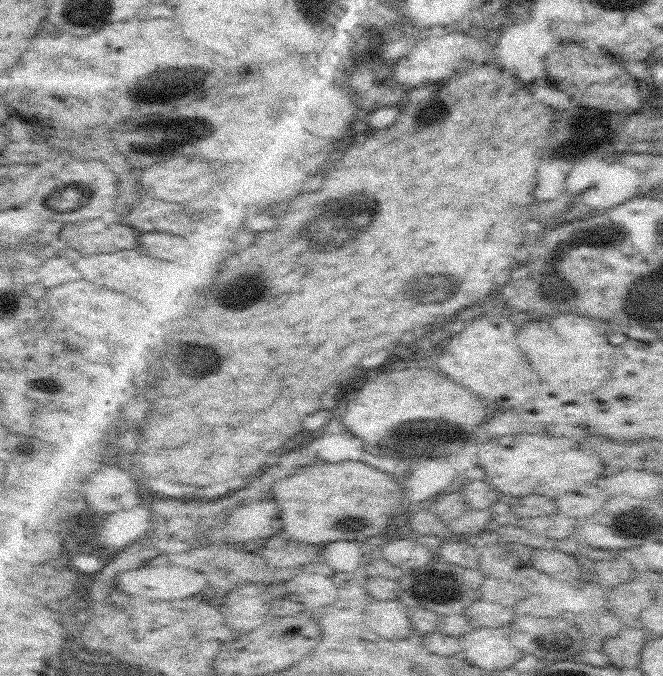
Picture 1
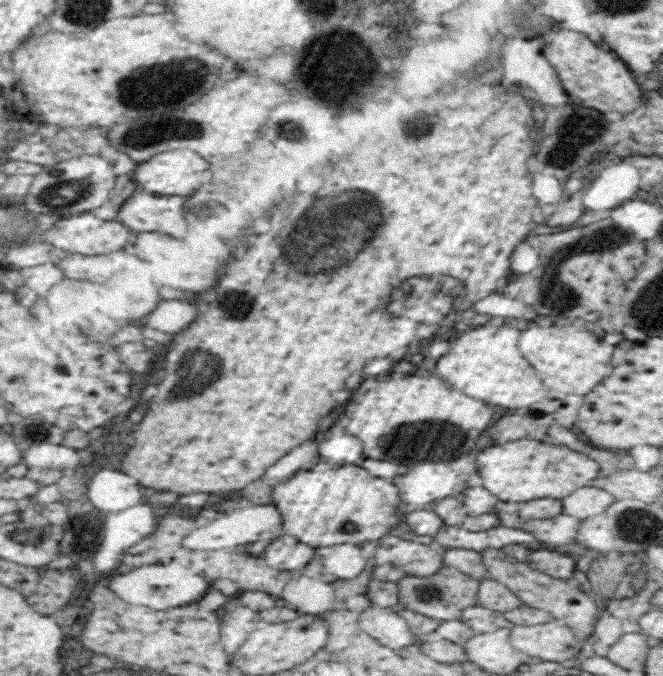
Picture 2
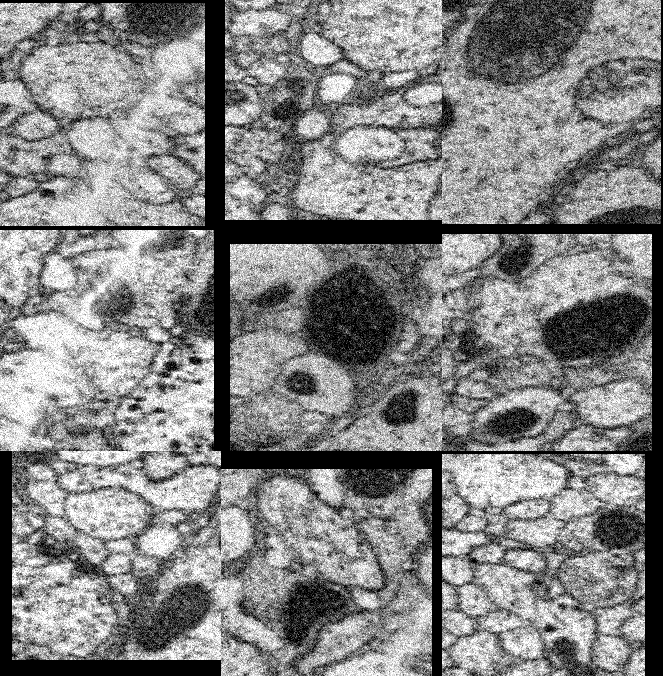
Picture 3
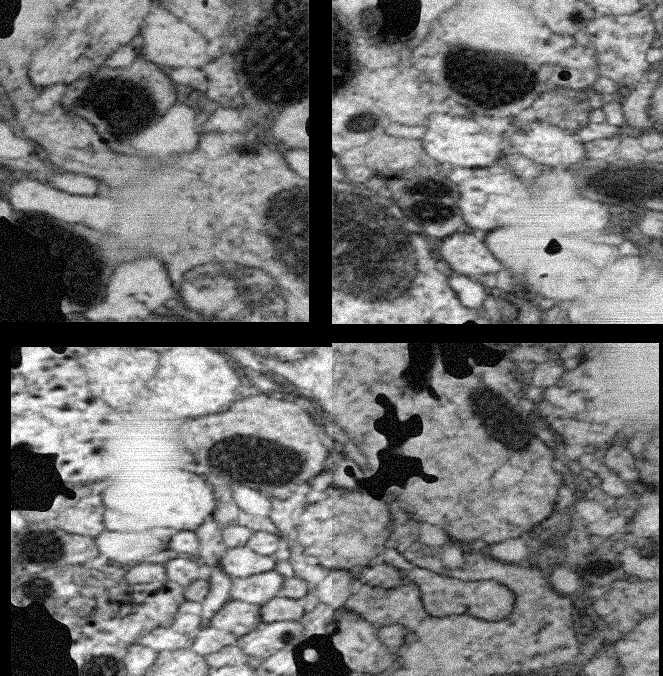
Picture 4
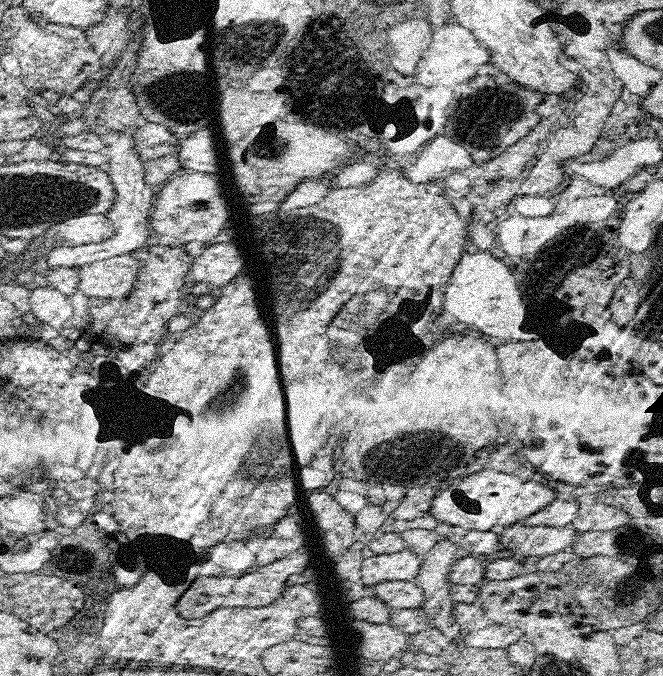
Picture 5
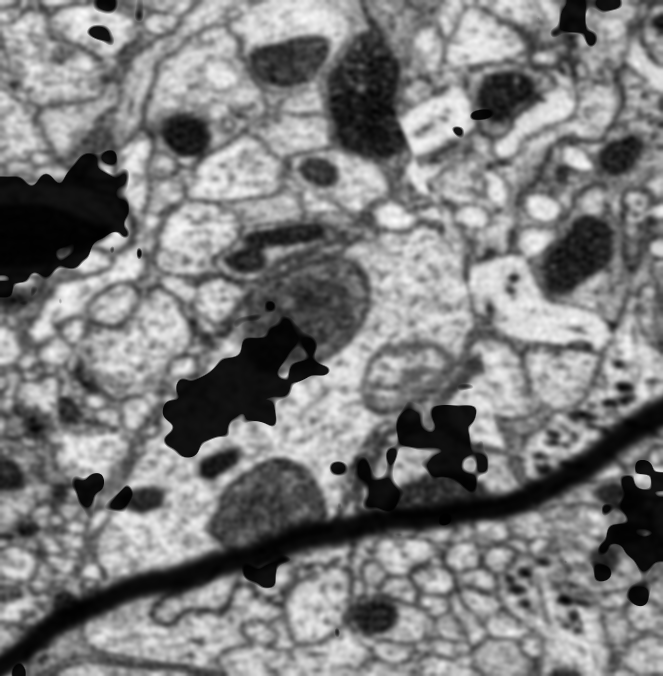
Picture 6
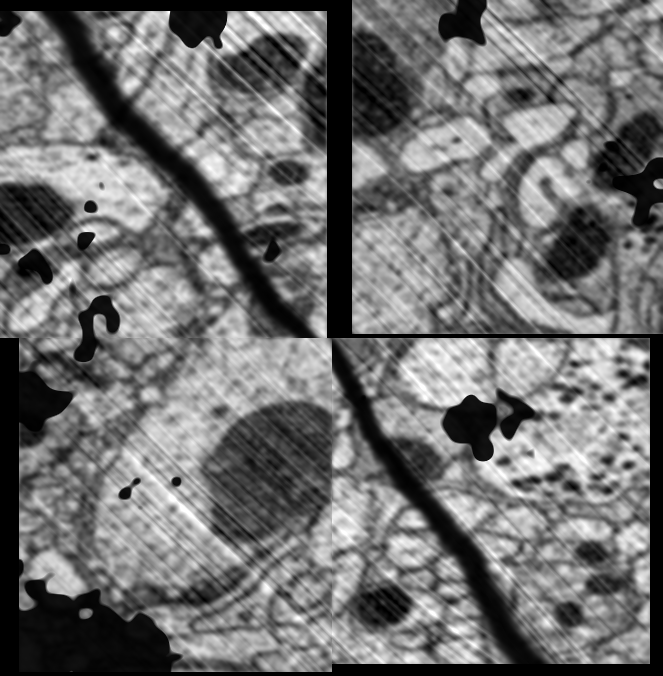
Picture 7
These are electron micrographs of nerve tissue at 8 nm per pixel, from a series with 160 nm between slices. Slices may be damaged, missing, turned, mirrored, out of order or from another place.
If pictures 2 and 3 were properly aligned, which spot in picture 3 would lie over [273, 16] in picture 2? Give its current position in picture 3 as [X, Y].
[283, 262]

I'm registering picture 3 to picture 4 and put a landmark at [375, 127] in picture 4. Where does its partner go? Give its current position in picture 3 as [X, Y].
[288, 394]

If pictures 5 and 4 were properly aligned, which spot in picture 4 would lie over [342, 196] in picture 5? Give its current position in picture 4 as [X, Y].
[272, 176]

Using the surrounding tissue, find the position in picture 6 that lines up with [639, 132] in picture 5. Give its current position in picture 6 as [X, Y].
[657, 129]

